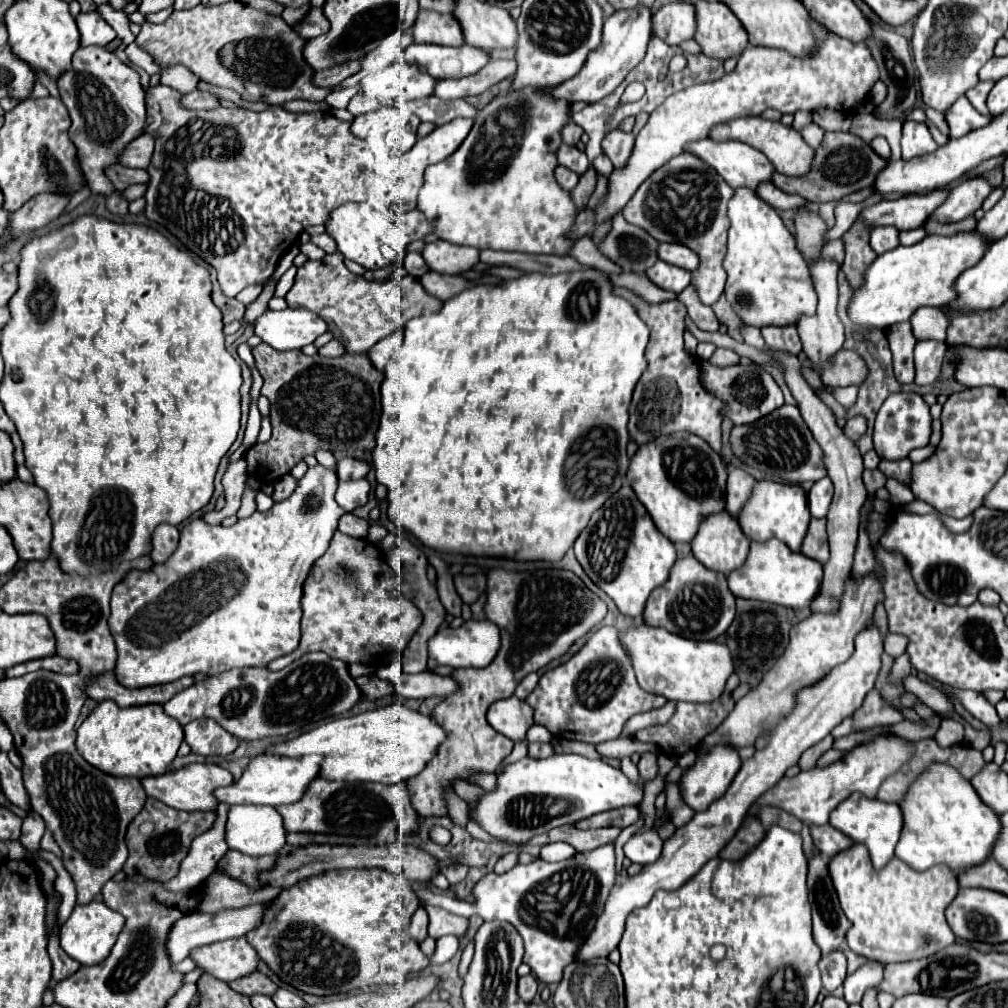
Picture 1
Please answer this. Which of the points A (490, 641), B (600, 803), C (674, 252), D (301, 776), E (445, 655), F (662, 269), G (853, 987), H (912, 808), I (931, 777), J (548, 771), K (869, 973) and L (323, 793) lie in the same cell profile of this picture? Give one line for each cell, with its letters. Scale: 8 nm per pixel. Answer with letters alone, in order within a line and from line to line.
A E
B J
C
D
F
G K
H I
L

